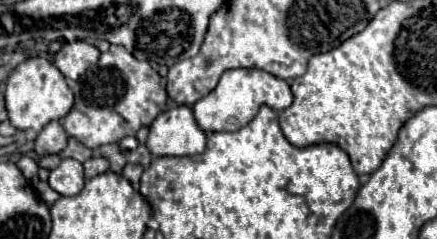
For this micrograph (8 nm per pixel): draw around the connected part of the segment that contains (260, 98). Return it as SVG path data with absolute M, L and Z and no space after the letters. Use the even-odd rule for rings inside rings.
M231 69L221 75L219 85L207 97L199 99L193 105L193 113L199 127L205 133L237 131L245 127L257 115L261 105L269 105L271 109L279 111L279 109L289 107L291 101L293 101L293 95L287 81L277 79L271 73L261 71L261 69Z

